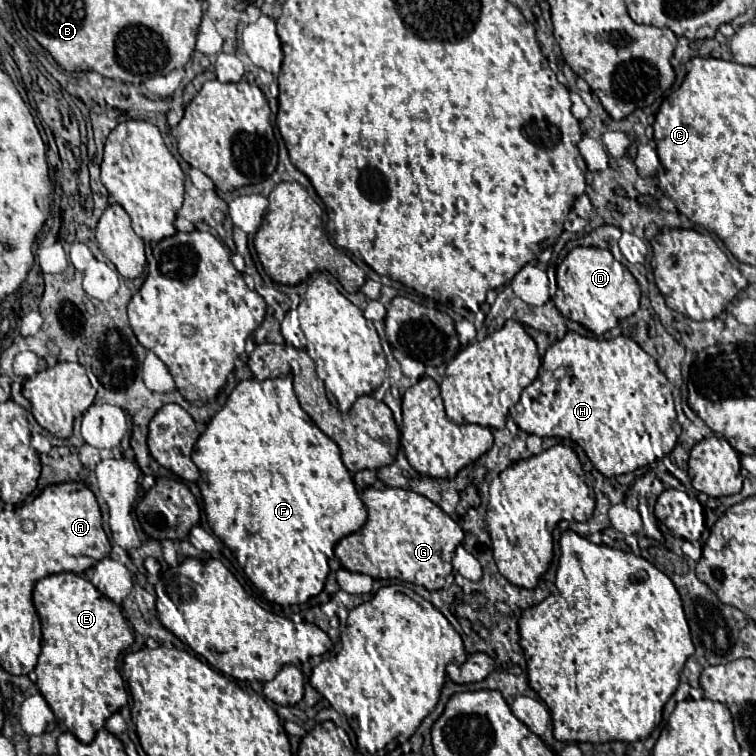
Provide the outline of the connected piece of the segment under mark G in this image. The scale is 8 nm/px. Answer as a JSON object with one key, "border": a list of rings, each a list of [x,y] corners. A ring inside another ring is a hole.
{"border":[[[366,487],[364,493],[362,493],[362,501],[368,509],[368,519],[356,535],[350,533],[350,535],[342,537],[336,543],[334,555],[340,561],[340,565],[348,571],[366,573],[374,579],[402,579],[402,581],[420,585],[428,591],[442,589],[446,577],[452,573],[454,549],[464,539],[462,527],[450,515],[446,515],[436,503],[432,503],[424,495],[418,495],[418,493],[408,491],[408,489],[394,489],[394,487],[374,489],[374,487]]]}

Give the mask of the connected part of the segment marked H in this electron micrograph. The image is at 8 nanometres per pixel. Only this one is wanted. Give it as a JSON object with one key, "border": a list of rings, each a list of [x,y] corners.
{"border":[[[570,331],[550,345],[544,353],[538,379],[522,391],[514,411],[514,421],[522,431],[538,437],[572,439],[586,451],[588,459],[604,477],[616,477],[654,463],[654,459],[668,455],[678,439],[674,431],[676,411],[670,381],[658,369],[656,361],[642,351],[636,341],[624,335],[608,341],[582,337]]]}

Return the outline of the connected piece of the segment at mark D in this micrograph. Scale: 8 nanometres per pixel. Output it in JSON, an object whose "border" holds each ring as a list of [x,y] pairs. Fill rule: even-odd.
{"border":[[[574,247],[555,269],[558,289],[551,297],[552,301],[564,317],[584,325],[594,335],[602,335],[614,329],[622,319],[638,311],[638,281],[620,261],[612,257],[608,249]]]}

